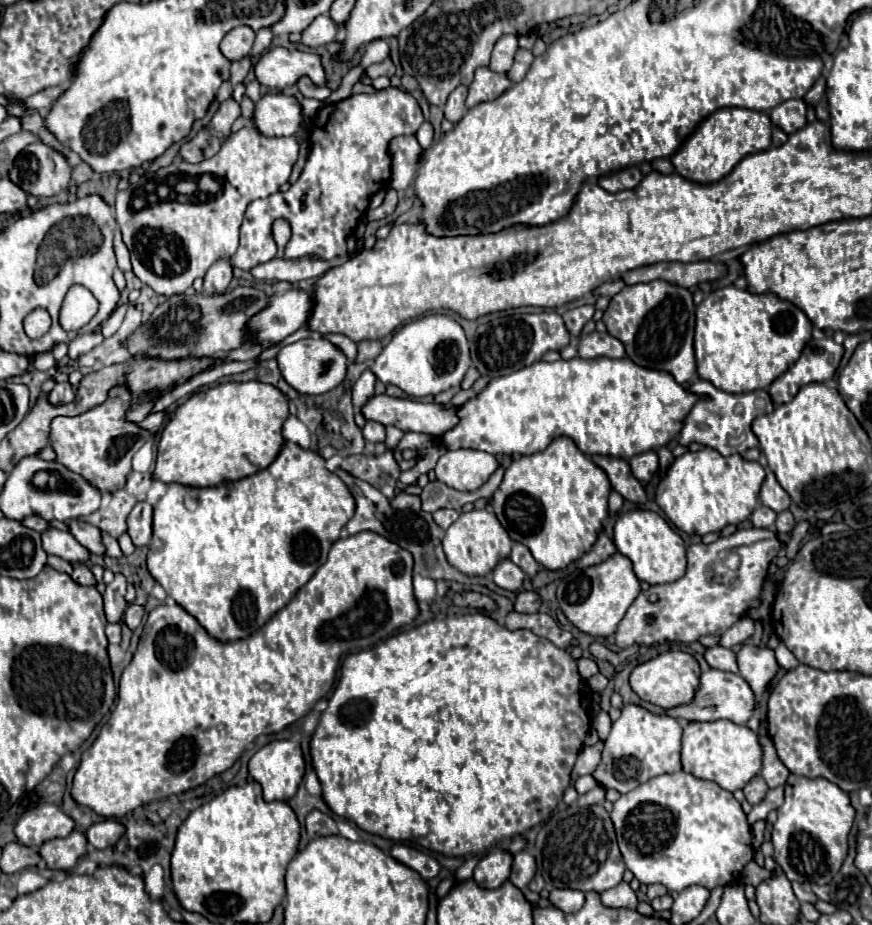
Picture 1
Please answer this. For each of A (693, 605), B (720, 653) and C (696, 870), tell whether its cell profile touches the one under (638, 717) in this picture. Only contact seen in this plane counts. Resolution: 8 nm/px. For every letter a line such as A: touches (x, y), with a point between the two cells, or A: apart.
A: apart
B: apart
C: touches (650, 779)

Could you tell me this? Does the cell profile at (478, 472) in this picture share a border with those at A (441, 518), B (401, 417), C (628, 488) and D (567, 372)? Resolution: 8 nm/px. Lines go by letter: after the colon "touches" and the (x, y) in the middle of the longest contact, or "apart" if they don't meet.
A: apart
B: apart
C: apart
D: touches (473, 449)

